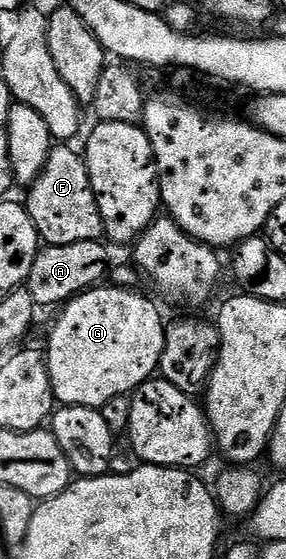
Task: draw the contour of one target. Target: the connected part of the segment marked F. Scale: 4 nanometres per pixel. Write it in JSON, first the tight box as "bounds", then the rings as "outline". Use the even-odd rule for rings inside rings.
{"bounds":[25,145,103,246],"outline":[[[55,145],[38,178],[25,191],[28,216],[38,229],[39,239],[48,246],[97,242],[103,237],[100,208],[96,204],[85,157],[70,146],[73,145]]]}

